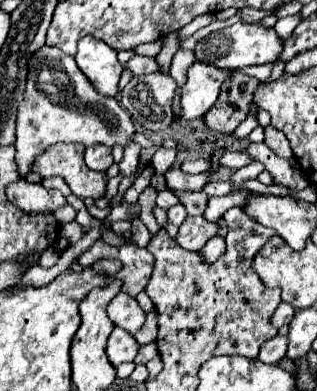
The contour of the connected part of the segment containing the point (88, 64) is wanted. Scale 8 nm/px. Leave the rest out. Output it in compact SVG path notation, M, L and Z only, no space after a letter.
M85 36L79 40L75 62L101 94L115 96L119 92L117 84L123 66L117 60L117 50L111 50L111 46L97 38Z

